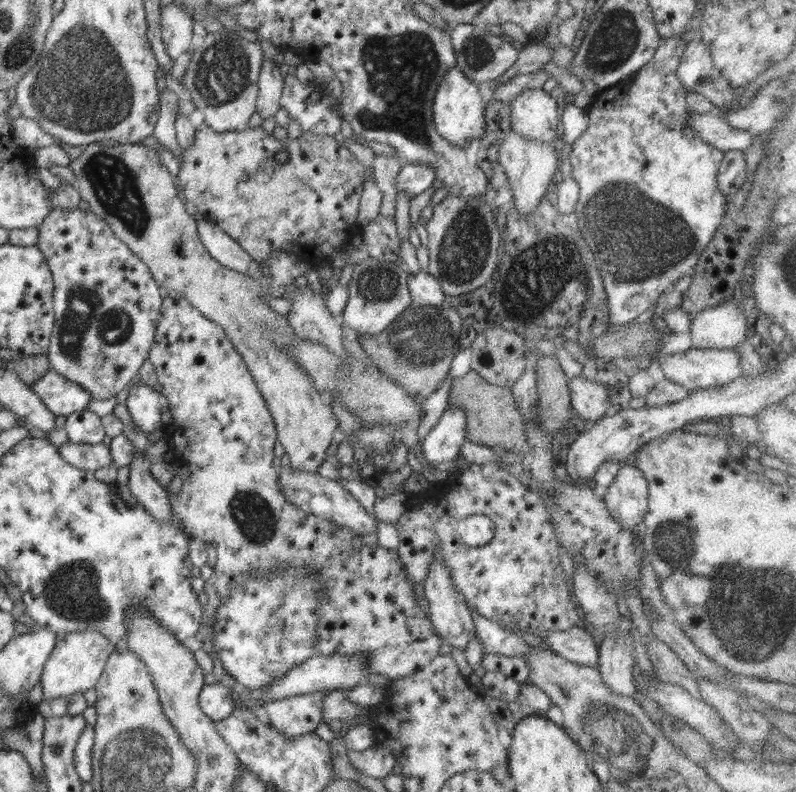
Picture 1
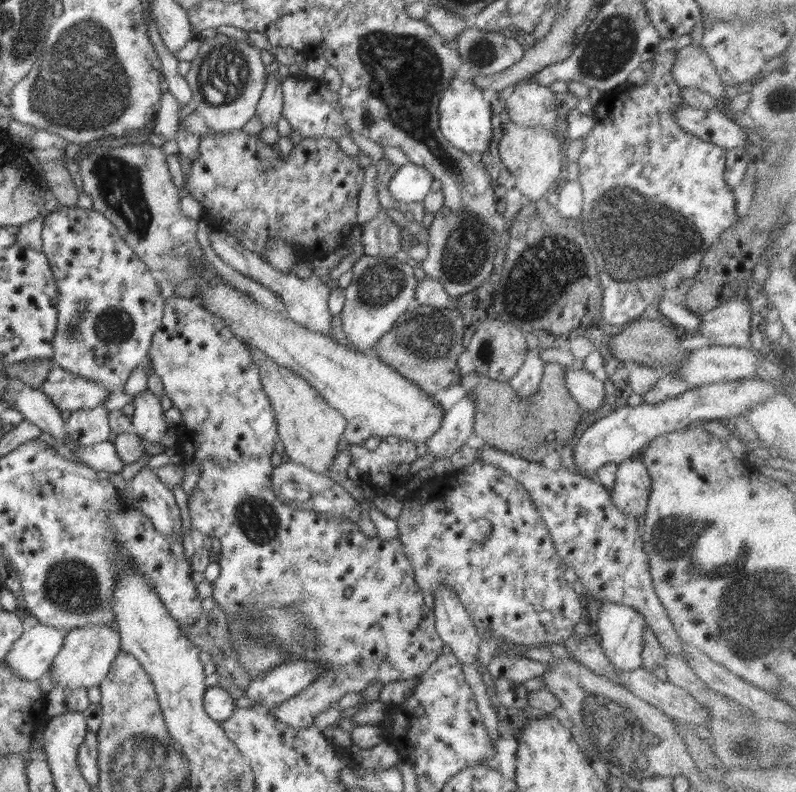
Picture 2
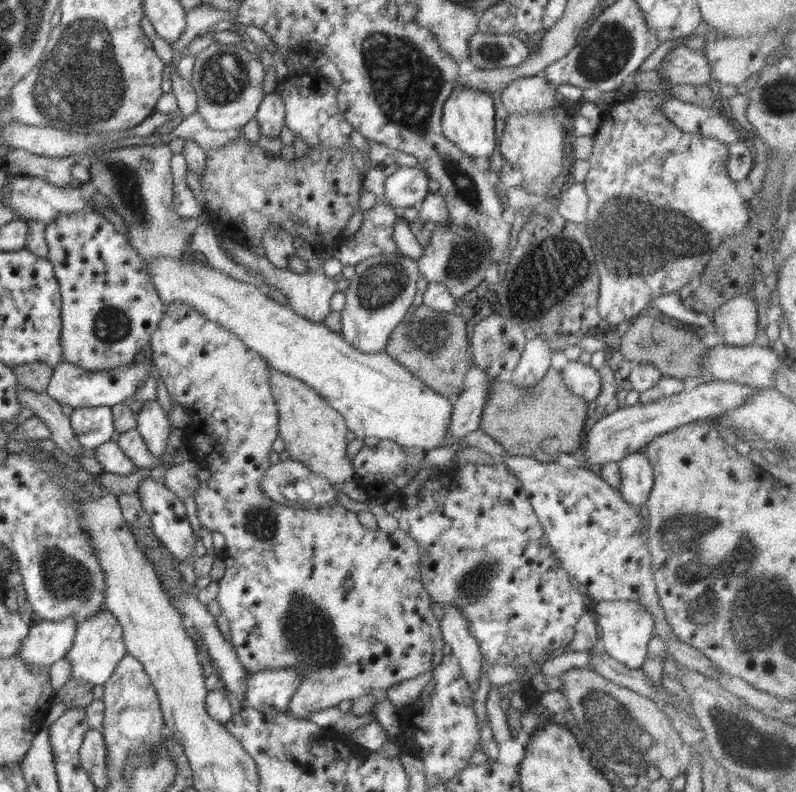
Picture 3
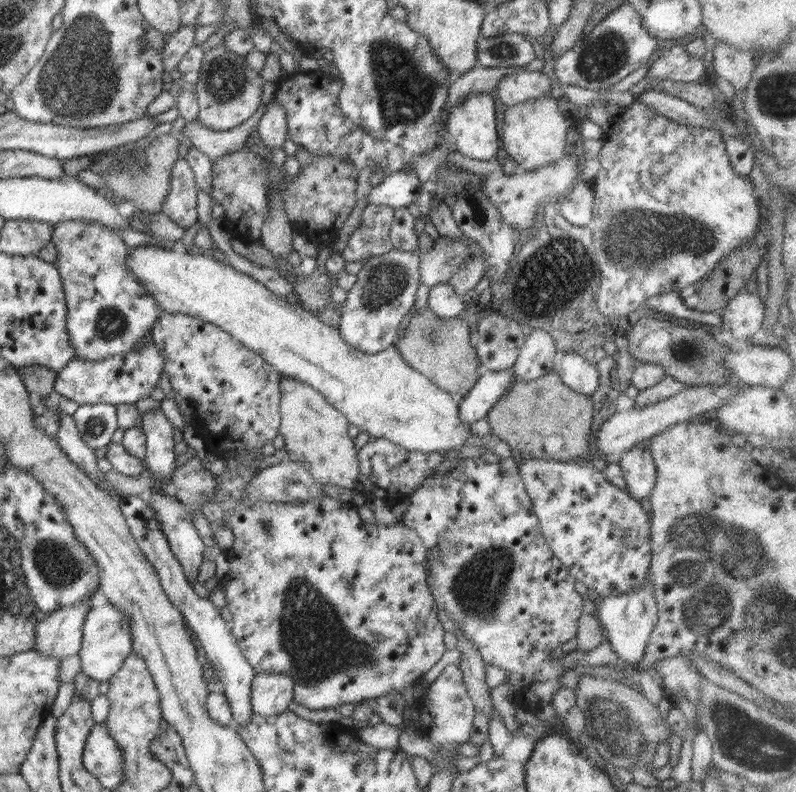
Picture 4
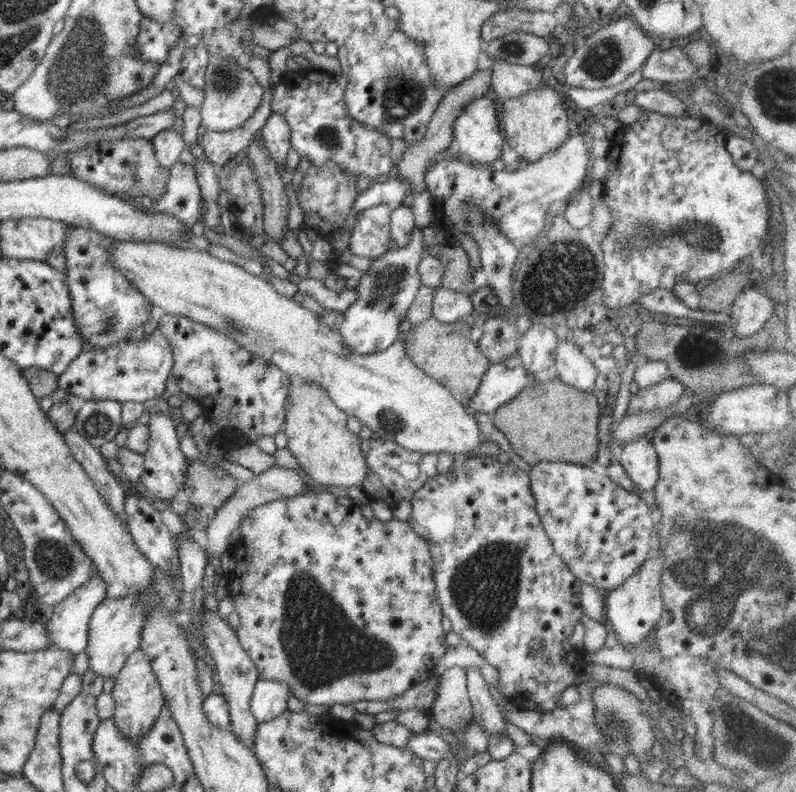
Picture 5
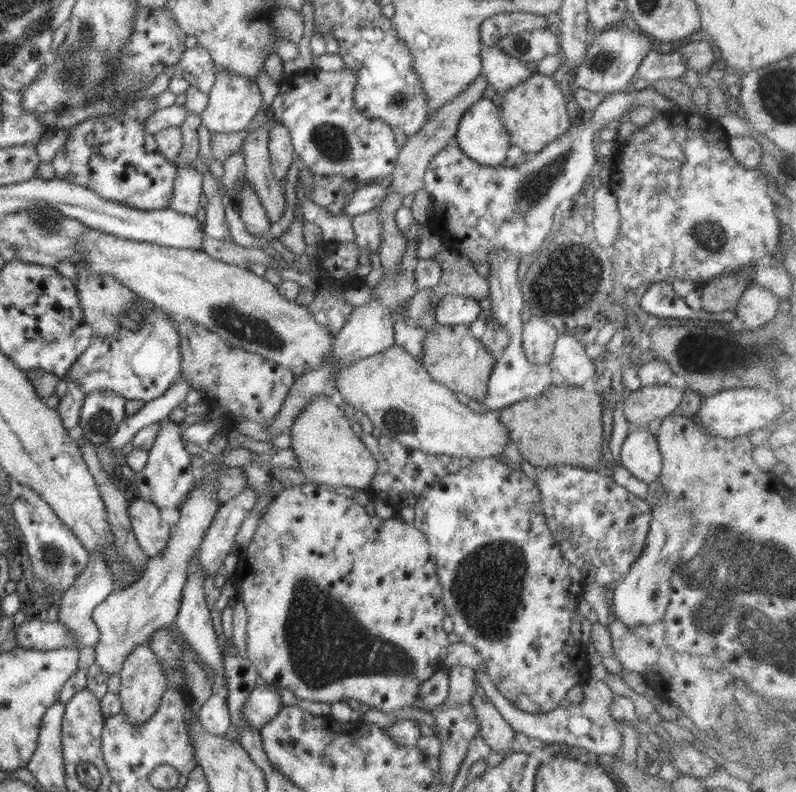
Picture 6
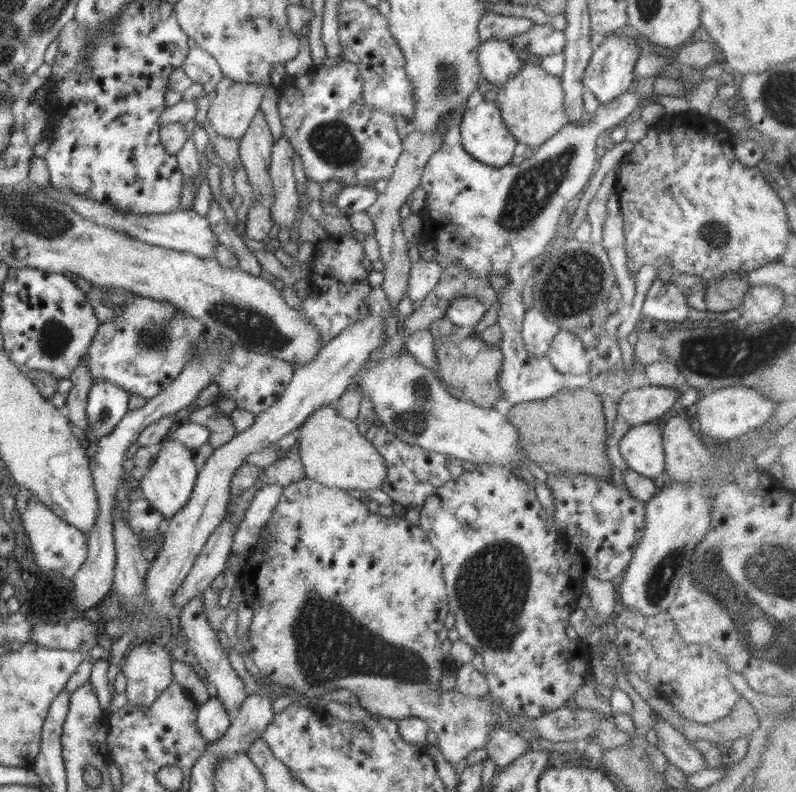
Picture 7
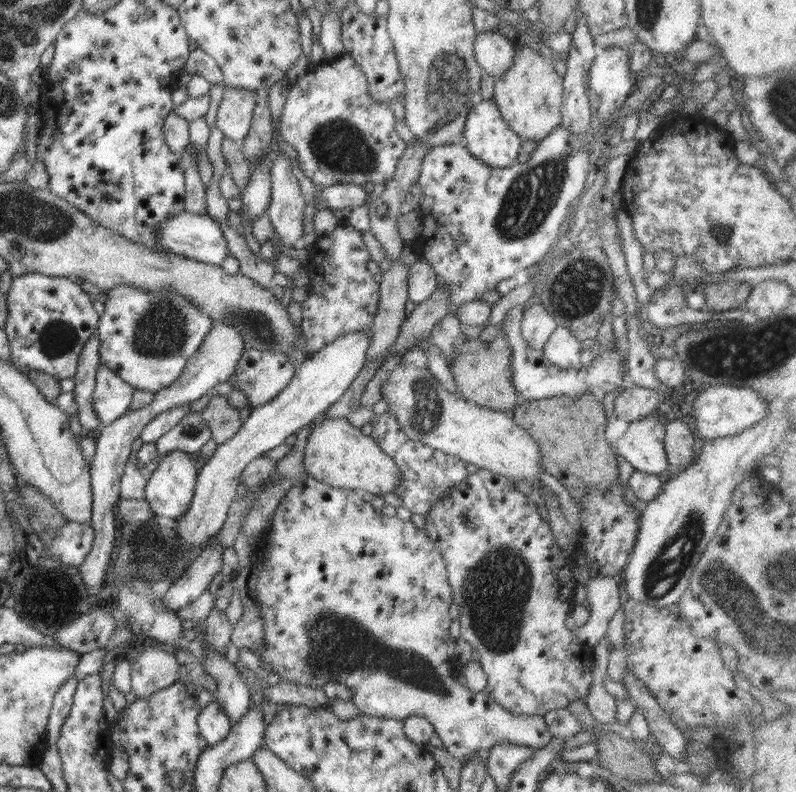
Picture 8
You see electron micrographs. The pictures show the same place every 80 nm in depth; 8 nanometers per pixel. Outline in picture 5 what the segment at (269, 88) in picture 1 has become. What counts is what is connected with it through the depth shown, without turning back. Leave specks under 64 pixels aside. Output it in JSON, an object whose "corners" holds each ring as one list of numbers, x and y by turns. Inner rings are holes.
{"corners":[[273,112,261,128,264,146,268,149,270,156,278,163,286,162,288,150,291,148,291,134,289,124,285,118]]}

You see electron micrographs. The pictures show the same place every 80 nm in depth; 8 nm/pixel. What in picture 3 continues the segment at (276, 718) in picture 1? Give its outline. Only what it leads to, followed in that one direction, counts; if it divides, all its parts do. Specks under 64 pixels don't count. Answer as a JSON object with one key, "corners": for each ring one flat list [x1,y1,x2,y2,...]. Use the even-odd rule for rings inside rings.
{"corners":[[174,302,165,306,164,316,160,319,157,329,152,333,152,338,148,344,151,349,152,361,156,365,156,370,162,375,163,383,167,388,168,394,173,402,178,402,180,406,190,415,190,410,194,410,194,404,198,402,198,418,191,416,191,422,200,424,202,430,198,430,192,440,196,448,208,448,210,442,214,440,214,450,198,450,200,456,195,456,196,461,202,458,226,458,220,462,206,462,205,468,210,470,210,478,201,482,198,492,194,495,196,502,196,514,200,520,201,526,207,528,210,532,220,532,225,538,225,570,222,578,217,581,219,590,215,600,223,610,223,615,229,620,230,634,235,646,235,652,239,661,246,669,254,673,261,670,289,668,294,672,301,674,300,686,292,695,287,712,296,719,307,720,310,712,316,710,322,711,331,707,338,707,342,700,355,700,366,694,383,695,387,688,410,680,425,672,431,670,443,659,444,639,439,627,439,620,432,613,432,602,428,591,424,588,420,580,420,555,419,546,416,541,402,529,398,528,392,533,377,530,369,530,362,526,357,519,357,514,347,510,341,505,326,504,311,508,292,508,280,503,274,502,268,498,260,488,260,482,263,479,265,470,271,465,268,454,270,454,272,442,279,436,279,416,275,398,271,393,270,386,270,365,264,358,250,350,235,334,220,326,218,322,208,320,203,314,192,310,190,306,182,302]]}

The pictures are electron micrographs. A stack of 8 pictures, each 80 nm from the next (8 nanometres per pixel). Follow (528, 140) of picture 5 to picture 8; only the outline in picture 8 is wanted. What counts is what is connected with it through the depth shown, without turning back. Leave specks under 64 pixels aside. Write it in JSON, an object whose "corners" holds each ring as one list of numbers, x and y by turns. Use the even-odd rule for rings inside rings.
{"corners":[[515,38,516,53,513,65,502,76,495,78,494,95,492,101,496,103,504,122,519,134,523,140,533,140,537,144,554,128,560,126,562,115,560,107,563,103,563,78,560,77,552,65,552,59,548,59,538,53,536,47,524,38]]}

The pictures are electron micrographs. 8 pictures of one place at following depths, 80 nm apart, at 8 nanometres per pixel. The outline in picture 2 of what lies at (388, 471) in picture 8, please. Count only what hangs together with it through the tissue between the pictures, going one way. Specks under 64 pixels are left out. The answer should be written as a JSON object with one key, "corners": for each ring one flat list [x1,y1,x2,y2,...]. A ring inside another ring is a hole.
{"corners":[[246,344,254,363,258,365,260,380,270,399,277,422,277,435,282,440,286,454,292,462,301,464,318,474,327,475,334,456,338,454,339,441,344,437,347,420,334,410,304,378,288,368,276,366,266,353,254,345]]}

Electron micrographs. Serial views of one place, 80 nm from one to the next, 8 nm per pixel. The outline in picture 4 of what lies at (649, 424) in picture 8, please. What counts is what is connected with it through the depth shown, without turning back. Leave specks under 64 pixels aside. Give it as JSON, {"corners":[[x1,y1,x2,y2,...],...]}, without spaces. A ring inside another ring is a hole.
{"corners":[[647,443,637,444,623,452,619,465,625,477,627,491,638,501,648,499,656,482,656,467]]}

